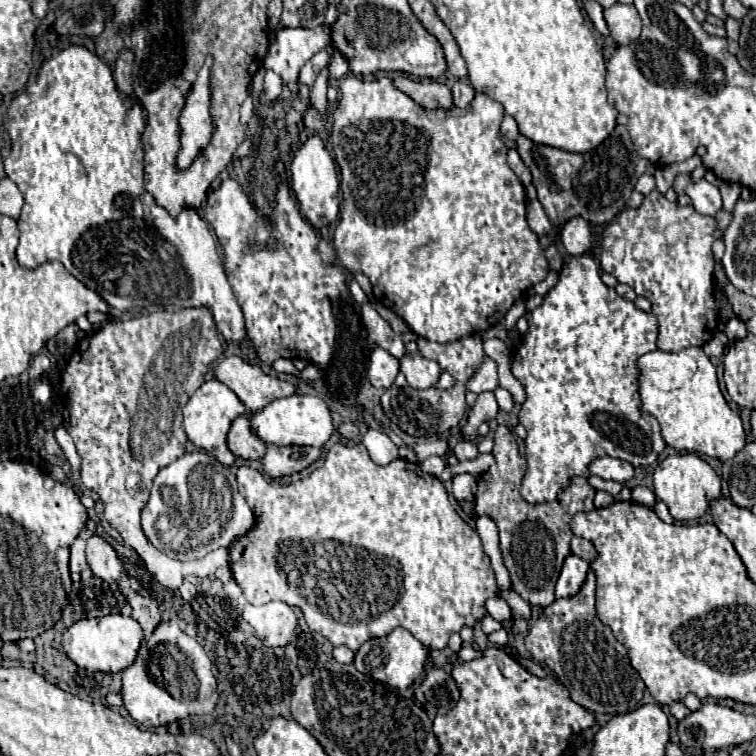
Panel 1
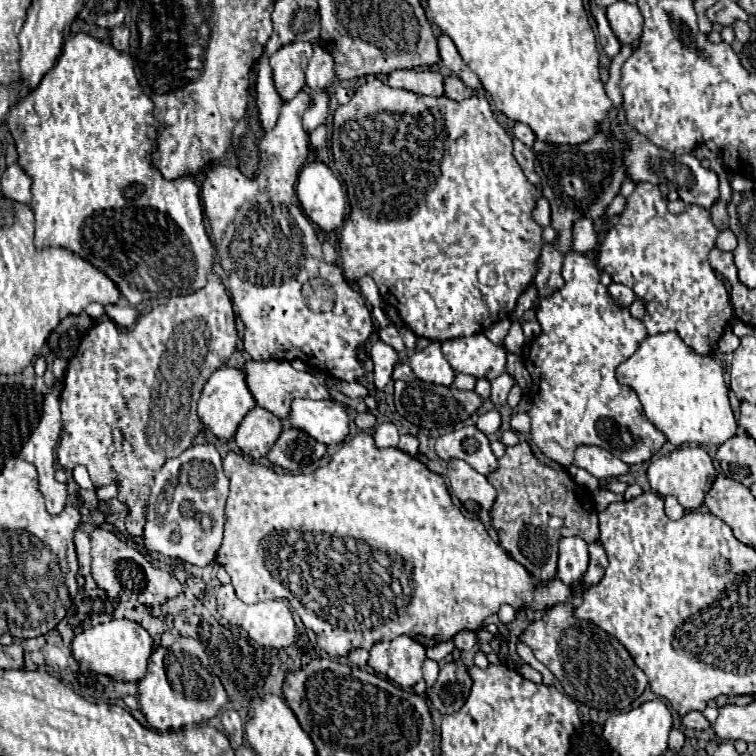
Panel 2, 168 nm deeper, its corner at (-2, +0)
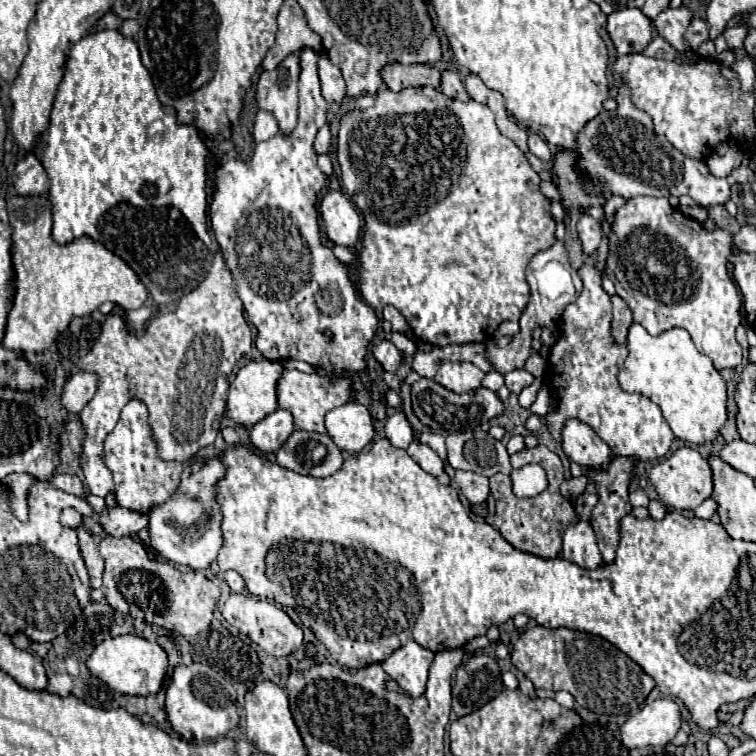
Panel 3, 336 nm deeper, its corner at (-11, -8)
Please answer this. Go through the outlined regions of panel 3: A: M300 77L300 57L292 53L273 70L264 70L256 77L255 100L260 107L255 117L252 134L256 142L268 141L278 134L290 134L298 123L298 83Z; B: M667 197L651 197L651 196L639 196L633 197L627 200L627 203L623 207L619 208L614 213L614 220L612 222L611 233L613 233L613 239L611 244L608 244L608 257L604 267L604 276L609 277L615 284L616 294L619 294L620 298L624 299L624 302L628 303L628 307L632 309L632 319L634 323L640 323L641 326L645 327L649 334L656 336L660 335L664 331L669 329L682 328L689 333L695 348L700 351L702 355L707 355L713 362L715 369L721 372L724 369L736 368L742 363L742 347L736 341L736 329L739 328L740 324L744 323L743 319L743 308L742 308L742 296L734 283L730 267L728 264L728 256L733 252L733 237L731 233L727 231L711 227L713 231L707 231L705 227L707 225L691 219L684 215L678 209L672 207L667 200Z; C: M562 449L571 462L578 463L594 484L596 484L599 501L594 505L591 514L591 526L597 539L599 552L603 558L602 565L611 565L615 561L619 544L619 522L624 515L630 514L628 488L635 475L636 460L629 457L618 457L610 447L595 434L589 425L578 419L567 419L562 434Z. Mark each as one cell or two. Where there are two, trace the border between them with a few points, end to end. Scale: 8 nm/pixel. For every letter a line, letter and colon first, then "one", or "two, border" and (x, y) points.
A: two, border (260, 110), (265, 109), (272, 115), (280, 133)
B: one
C: two, border (615, 456), (604, 470), (586, 468), (583, 471)

